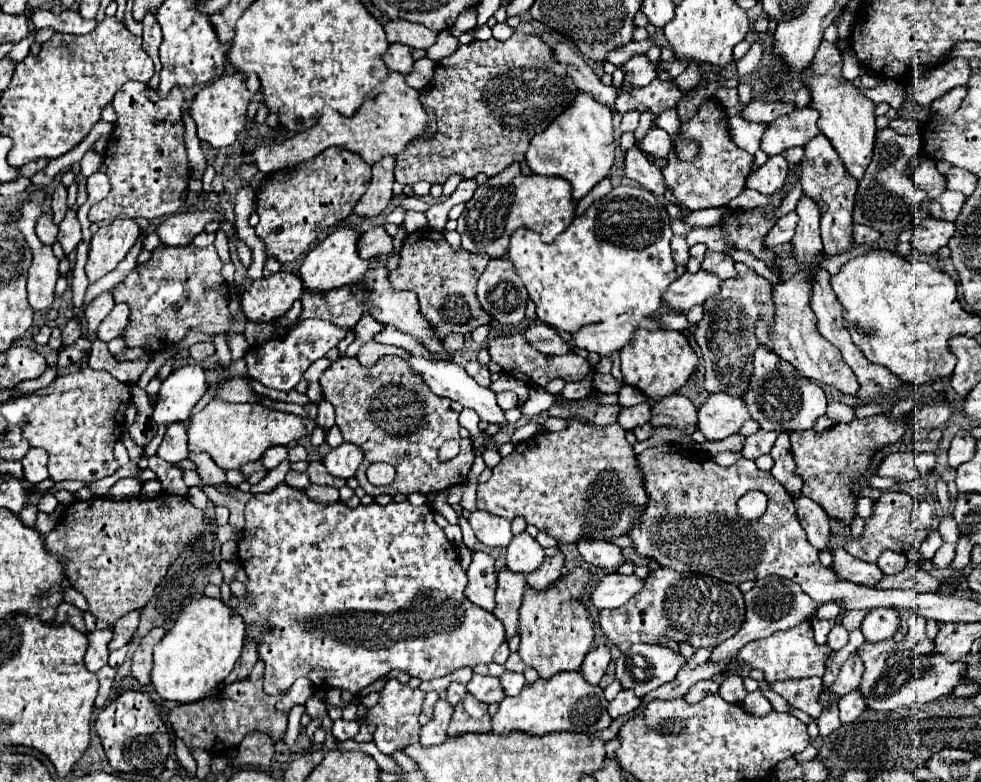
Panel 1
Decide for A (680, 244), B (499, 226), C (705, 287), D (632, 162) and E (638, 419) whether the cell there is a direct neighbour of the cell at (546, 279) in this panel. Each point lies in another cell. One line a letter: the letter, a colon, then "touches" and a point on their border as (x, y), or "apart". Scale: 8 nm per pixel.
A: touches (671, 252)
B: touches (537, 233)
C: touches (663, 293)
D: touches (645, 189)
E: apart

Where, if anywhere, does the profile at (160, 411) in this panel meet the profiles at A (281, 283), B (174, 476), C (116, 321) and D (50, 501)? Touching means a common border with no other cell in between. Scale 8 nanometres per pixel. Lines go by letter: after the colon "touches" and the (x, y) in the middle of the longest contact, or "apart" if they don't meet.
A: apart
B: apart
C: apart
D: apart

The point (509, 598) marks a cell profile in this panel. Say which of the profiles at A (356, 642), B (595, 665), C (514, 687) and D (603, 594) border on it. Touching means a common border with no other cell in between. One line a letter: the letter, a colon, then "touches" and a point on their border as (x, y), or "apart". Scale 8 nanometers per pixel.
A: touches (501, 623)
B: apart
C: apart
D: apart

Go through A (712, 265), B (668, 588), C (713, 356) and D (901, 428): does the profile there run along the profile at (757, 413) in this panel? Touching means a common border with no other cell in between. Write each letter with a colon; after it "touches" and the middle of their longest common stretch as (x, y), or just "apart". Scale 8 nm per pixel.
A: apart
B: apart
C: touches (752, 369)
D: touches (802, 430)

